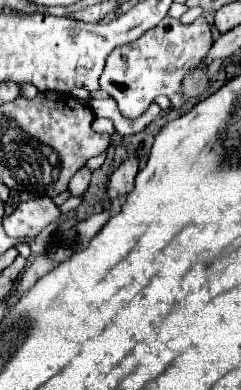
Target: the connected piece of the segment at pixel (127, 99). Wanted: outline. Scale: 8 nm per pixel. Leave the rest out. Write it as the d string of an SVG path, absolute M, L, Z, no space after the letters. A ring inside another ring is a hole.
M165 16L155 28L151 28L151 32L145 32L139 40L135 40L135 44L125 44L111 52L103 76L99 80L101 88L117 100L121 114L129 120L139 118L149 108L149 104L161 94L165 94L171 100L173 108L181 108L181 82L187 76L187 72L195 68L199 60L203 60L211 44L211 28L203 16L189 26L181 24L177 18Z

